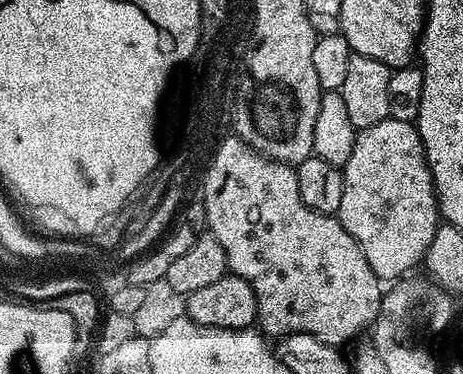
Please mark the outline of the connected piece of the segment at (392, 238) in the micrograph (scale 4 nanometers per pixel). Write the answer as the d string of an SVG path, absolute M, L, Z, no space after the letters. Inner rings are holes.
M390 116L371 128L357 131L357 139L351 148L351 156L343 168L343 201L339 203L339 212L335 217L351 232L355 244L363 248L371 272L382 280L404 279L412 266L422 265L427 248L435 236L439 225L437 193L433 190L433 177L425 159L425 149L416 125L412 121Z

